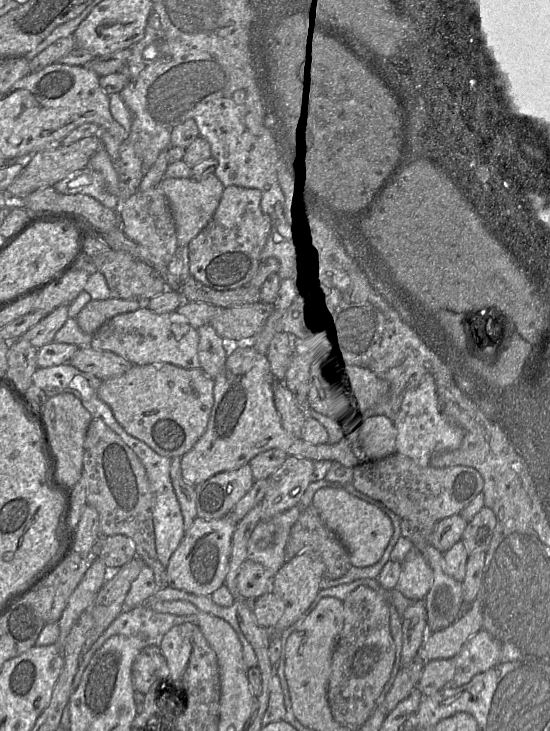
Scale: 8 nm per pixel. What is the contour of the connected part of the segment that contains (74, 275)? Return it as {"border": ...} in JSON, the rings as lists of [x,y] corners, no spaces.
{"border":[[[77,268],[68,273],[58,284],[47,287],[39,294],[35,310],[49,314],[62,305],[70,305],[85,290],[89,273]]]}

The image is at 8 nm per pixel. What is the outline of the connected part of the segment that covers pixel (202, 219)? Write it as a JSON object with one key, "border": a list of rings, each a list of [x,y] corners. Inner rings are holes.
{"border":[[[211,173],[199,181],[192,178],[165,176],[157,187],[162,190],[171,208],[176,226],[178,246],[188,246],[189,242],[207,226],[219,206],[224,190],[224,186],[215,173]]]}

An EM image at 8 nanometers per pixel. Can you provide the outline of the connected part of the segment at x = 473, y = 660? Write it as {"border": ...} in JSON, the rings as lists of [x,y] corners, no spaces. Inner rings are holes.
{"border":[[[485,629],[479,630],[473,637],[471,637],[463,646],[460,653],[455,658],[455,674],[447,686],[463,686],[471,681],[471,679],[482,672],[485,672],[500,662],[502,652],[502,644],[496,640]]]}

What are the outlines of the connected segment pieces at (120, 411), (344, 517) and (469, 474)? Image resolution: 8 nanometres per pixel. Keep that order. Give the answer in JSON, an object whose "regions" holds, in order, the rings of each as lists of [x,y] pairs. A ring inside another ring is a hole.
{"regions":[[[[169,363],[137,365],[133,366],[129,371],[120,376],[103,380],[100,387],[98,388],[98,396],[103,402],[110,406],[115,419],[128,434],[144,442],[159,455],[172,459],[174,457],[181,457],[185,453],[190,451],[206,431],[208,420],[214,403],[214,380],[210,378],[201,368],[185,369]]],[[[336,488],[319,489],[314,495],[312,507],[325,525],[340,538],[352,565],[368,567],[380,560],[394,533],[392,520],[383,510]]],[[[394,453],[362,463],[354,467],[353,471],[352,484],[359,492],[382,502],[401,519],[411,520],[419,528],[434,528],[439,521],[460,514],[479,495],[484,497],[484,480],[481,474],[467,466],[420,466],[412,458]]]]}

